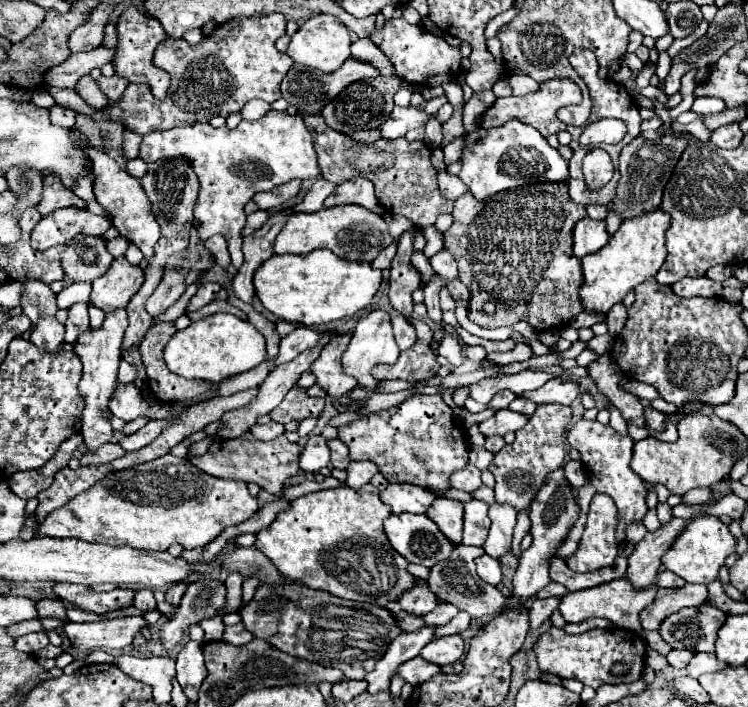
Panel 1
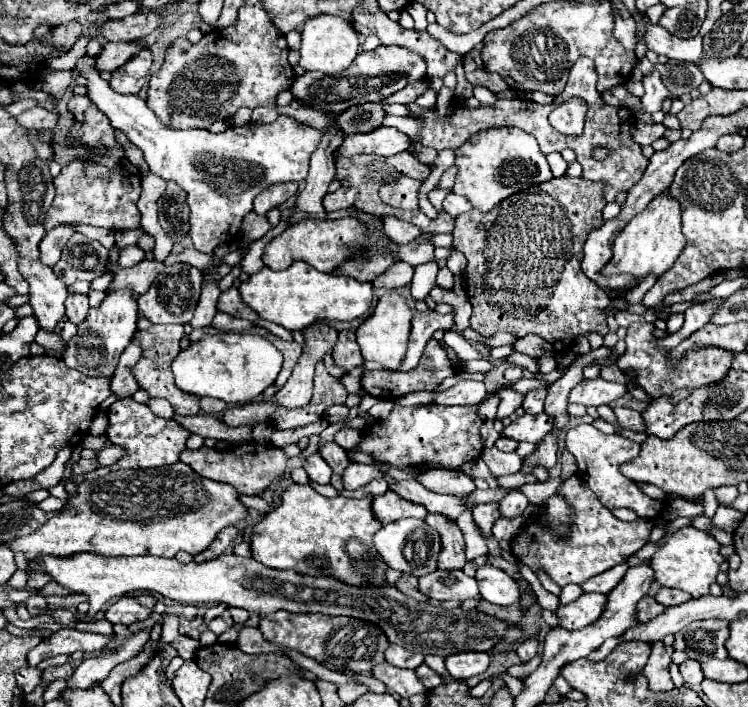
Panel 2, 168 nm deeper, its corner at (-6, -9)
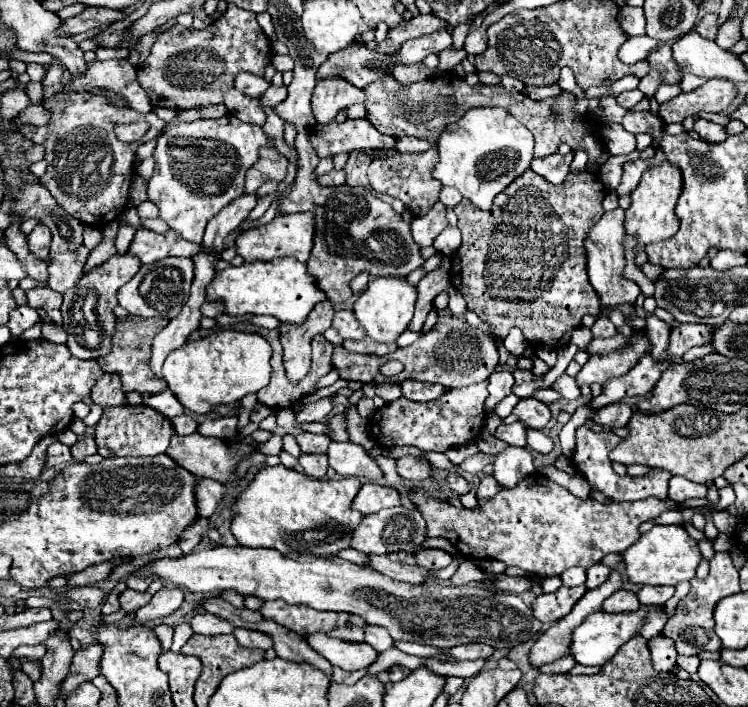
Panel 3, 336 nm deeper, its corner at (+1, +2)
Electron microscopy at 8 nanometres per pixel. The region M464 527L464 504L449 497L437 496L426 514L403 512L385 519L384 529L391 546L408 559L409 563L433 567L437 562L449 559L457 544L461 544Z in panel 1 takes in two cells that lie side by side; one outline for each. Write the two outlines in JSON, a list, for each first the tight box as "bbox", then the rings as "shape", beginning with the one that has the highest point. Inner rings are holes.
[{"bbox":[427,496,464,544],"shape":[[[437,496],[427,508],[427,517],[433,520],[442,534],[453,543],[461,544],[464,527],[464,504],[449,497]]]},{"bbox":[384,512,457,567],"shape":[[[403,512],[399,515],[392,514],[385,519],[384,529],[391,546],[408,559],[409,563],[433,567],[437,562],[449,559],[453,550],[456,550],[457,544],[448,539],[448,536],[442,534],[437,524],[427,517],[427,514],[414,514]]]}]

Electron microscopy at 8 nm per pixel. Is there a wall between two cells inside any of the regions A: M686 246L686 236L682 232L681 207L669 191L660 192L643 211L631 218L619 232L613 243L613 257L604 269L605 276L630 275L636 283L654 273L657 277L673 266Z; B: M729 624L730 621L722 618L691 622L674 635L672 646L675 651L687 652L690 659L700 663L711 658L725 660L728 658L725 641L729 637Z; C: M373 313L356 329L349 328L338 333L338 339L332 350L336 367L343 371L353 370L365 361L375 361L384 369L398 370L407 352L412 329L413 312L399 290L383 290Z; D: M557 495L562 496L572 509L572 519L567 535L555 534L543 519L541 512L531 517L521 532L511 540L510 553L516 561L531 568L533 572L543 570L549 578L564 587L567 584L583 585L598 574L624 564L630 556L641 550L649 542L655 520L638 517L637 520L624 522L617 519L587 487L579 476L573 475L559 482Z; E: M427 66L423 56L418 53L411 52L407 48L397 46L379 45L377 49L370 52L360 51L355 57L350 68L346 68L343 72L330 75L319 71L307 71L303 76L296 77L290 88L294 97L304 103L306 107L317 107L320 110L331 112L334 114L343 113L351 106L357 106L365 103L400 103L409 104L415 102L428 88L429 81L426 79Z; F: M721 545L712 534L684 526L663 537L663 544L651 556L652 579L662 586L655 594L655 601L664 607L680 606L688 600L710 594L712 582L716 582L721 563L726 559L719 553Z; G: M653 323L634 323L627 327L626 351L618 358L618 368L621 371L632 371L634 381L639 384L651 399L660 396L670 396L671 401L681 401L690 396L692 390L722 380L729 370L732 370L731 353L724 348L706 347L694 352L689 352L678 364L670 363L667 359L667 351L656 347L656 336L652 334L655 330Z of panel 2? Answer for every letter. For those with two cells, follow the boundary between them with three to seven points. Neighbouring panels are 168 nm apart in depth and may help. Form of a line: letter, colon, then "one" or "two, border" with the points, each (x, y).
A: one
B: one
C: two, border (356, 330), (356, 342), (360, 348), (361, 355), (366, 360)
D: one
E: two, border (425, 79), (407, 83), (389, 95), (383, 102)
F: two, border (662, 587), (678, 588), (685, 591), (692, 598)
G: one

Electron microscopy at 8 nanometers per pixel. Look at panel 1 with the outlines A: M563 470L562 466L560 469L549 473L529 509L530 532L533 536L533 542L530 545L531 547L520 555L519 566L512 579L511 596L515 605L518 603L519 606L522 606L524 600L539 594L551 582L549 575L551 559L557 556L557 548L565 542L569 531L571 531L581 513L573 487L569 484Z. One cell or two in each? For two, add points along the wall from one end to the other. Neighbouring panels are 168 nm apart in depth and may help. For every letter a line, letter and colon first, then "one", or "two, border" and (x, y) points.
A: one

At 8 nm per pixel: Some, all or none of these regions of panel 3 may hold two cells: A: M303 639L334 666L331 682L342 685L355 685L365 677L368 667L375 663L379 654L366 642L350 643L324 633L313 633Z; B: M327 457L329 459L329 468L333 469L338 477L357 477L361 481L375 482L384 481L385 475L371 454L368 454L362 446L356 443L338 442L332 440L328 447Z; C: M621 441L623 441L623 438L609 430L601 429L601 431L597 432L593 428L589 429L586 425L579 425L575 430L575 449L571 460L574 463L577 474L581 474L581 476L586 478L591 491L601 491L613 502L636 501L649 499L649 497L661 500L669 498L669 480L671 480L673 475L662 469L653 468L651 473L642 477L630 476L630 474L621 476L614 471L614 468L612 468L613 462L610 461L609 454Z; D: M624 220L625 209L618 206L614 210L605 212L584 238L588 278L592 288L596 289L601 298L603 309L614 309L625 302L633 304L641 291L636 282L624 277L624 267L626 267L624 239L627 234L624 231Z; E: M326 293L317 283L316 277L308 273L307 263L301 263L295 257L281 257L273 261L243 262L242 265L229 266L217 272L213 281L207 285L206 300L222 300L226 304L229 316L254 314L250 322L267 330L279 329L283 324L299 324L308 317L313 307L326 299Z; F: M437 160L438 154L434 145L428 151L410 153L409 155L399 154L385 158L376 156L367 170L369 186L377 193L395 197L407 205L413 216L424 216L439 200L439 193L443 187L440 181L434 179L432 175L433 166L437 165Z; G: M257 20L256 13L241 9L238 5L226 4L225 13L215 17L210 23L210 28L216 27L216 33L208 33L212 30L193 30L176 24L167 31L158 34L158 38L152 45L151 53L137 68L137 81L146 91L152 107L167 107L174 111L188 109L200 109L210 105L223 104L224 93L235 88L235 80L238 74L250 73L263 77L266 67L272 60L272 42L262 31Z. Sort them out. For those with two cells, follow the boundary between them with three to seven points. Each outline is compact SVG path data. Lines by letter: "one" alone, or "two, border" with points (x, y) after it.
A: two, border (334, 667), (345, 670), (361, 668), (366, 670)
B: one
C: one
D: one
E: two, border (254, 316), (257, 314), (270, 315), (283, 323)
F: one
G: one

